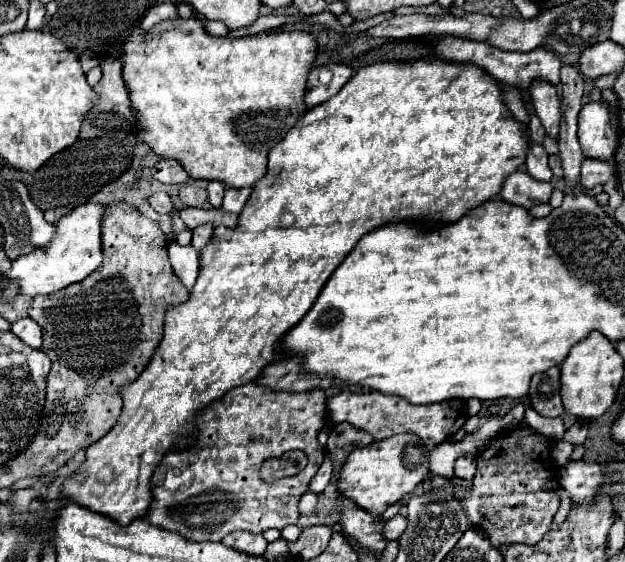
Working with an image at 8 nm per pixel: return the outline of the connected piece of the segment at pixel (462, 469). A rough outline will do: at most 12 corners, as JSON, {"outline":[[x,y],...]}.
{"outline":[[463,455],[455,461],[457,479],[473,479],[475,455]]}

